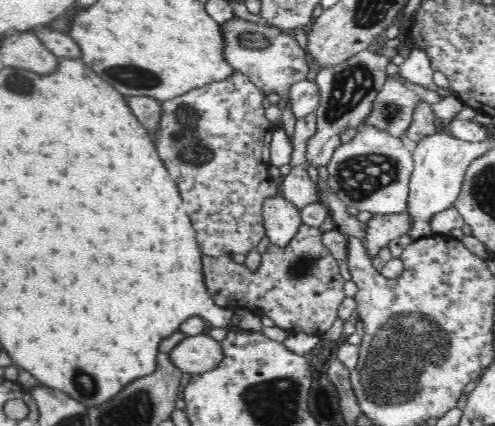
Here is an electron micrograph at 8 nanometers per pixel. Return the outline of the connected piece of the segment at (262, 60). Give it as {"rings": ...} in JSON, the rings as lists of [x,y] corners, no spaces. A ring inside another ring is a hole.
{"rings":[[[231,21],[223,26],[224,37],[226,38],[224,57],[229,65],[232,65],[239,72],[243,72],[251,83],[254,83],[263,94],[277,93],[281,95],[281,105],[285,105],[287,91],[299,81],[307,79],[310,72],[306,64],[303,50],[291,37],[284,35],[278,29],[269,29],[267,27],[257,26],[249,21]],[[253,34],[263,34],[263,38],[268,41],[265,47],[250,47],[249,39]]]}

